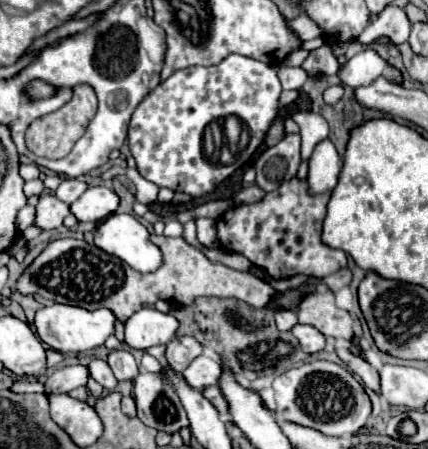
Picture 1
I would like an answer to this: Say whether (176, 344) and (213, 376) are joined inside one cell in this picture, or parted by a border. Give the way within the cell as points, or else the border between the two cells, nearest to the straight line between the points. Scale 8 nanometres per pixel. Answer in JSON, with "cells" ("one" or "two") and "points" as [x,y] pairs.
{"cells":"two","points":[[180,373],[195,358],[203,354]]}

